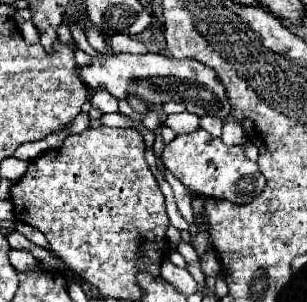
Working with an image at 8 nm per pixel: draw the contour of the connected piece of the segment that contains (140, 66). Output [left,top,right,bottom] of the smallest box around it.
[80,53,230,119]

